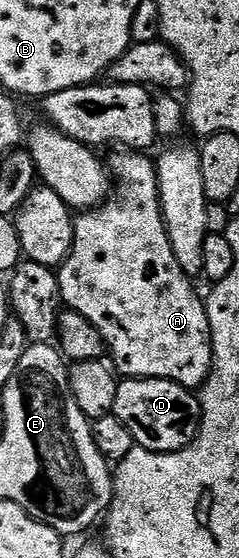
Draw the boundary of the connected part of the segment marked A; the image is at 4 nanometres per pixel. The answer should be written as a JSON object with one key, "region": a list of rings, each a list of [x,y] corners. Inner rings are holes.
{"region":[[[118,150],[114,157],[108,161],[108,172],[113,180],[112,191],[105,197],[97,207],[83,211],[74,222],[74,241],[72,248],[57,269],[58,278],[57,293],[61,303],[69,311],[80,314],[88,318],[90,325],[98,331],[102,339],[105,351],[110,352],[109,359],[116,369],[119,377],[129,378],[131,376],[143,376],[144,378],[160,378],[161,380],[171,380],[177,384],[182,384],[188,389],[198,390],[205,384],[210,376],[210,370],[214,366],[212,358],[212,338],[210,337],[210,323],[203,297],[194,293],[191,277],[187,276],[185,270],[176,262],[176,254],[172,254],[172,242],[166,233],[166,224],[162,221],[162,204],[158,201],[158,169],[153,159],[149,160],[149,155],[138,150]]]}

